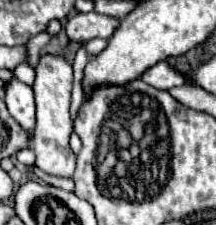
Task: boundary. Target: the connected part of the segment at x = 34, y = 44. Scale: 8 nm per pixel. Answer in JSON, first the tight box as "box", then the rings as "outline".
{"box":[25,32,51,66],"outline":[[[41,32],[41,34],[37,34],[37,36],[33,36],[27,44],[25,44],[25,50],[29,50],[29,58],[27,58],[27,64],[29,66],[37,66],[37,60],[39,60],[39,52],[41,52],[41,48],[47,44],[51,40],[51,36],[47,34],[47,32]]]}

